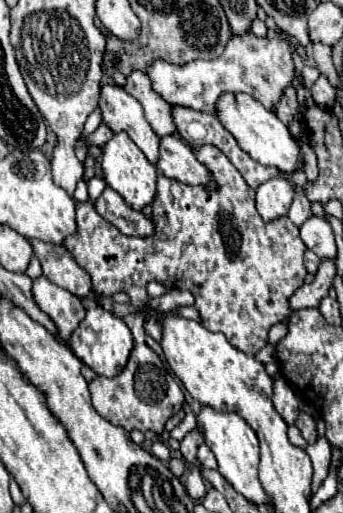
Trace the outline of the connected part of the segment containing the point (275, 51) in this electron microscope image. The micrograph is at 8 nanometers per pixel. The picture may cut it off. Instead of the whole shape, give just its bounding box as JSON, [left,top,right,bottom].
[147,33,293,113]

